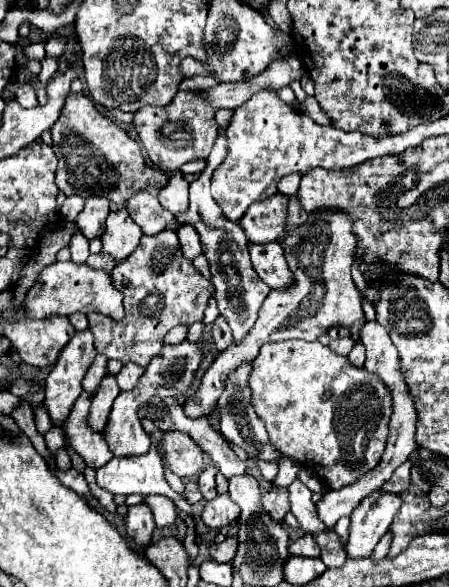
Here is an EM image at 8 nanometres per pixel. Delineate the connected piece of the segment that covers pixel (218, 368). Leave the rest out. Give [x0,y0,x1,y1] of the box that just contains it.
[184,211,364,417]

